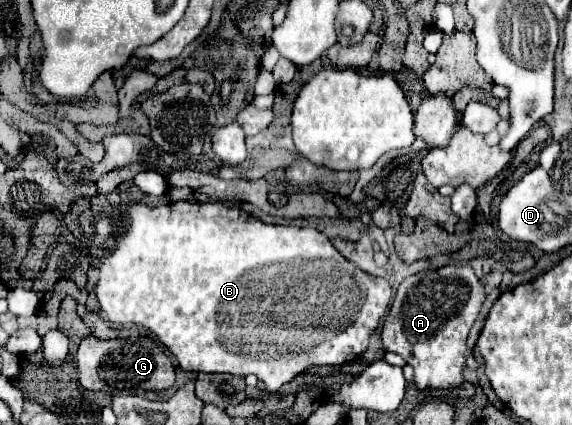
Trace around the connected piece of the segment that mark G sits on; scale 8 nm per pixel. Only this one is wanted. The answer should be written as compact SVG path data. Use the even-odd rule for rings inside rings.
M86 336L76 354L78 382L86 390L102 390L108 394L140 394L140 390L166 390L174 384L174 364L160 346L160 342L150 336L126 336L114 340L100 340L96 336Z

